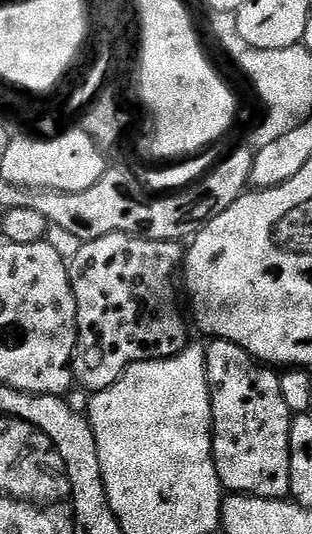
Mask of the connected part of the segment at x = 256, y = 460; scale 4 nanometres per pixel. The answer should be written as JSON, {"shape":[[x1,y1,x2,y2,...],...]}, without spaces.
{"shape":[[222,338,205,346,205,371,211,391,213,459,222,487,235,494,250,494,256,498,288,499,291,484,289,433,293,418,279,388,278,371,252,358,246,350,239,348,239,344,231,344]]}

